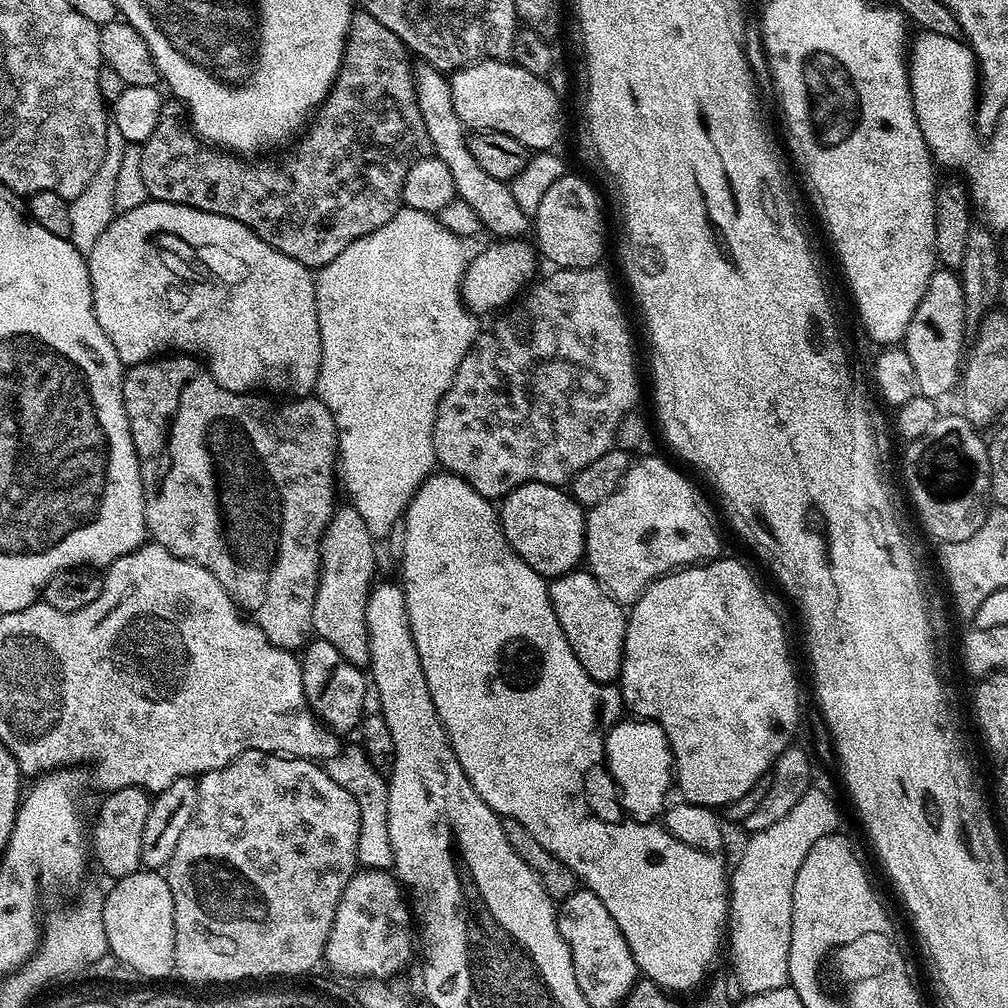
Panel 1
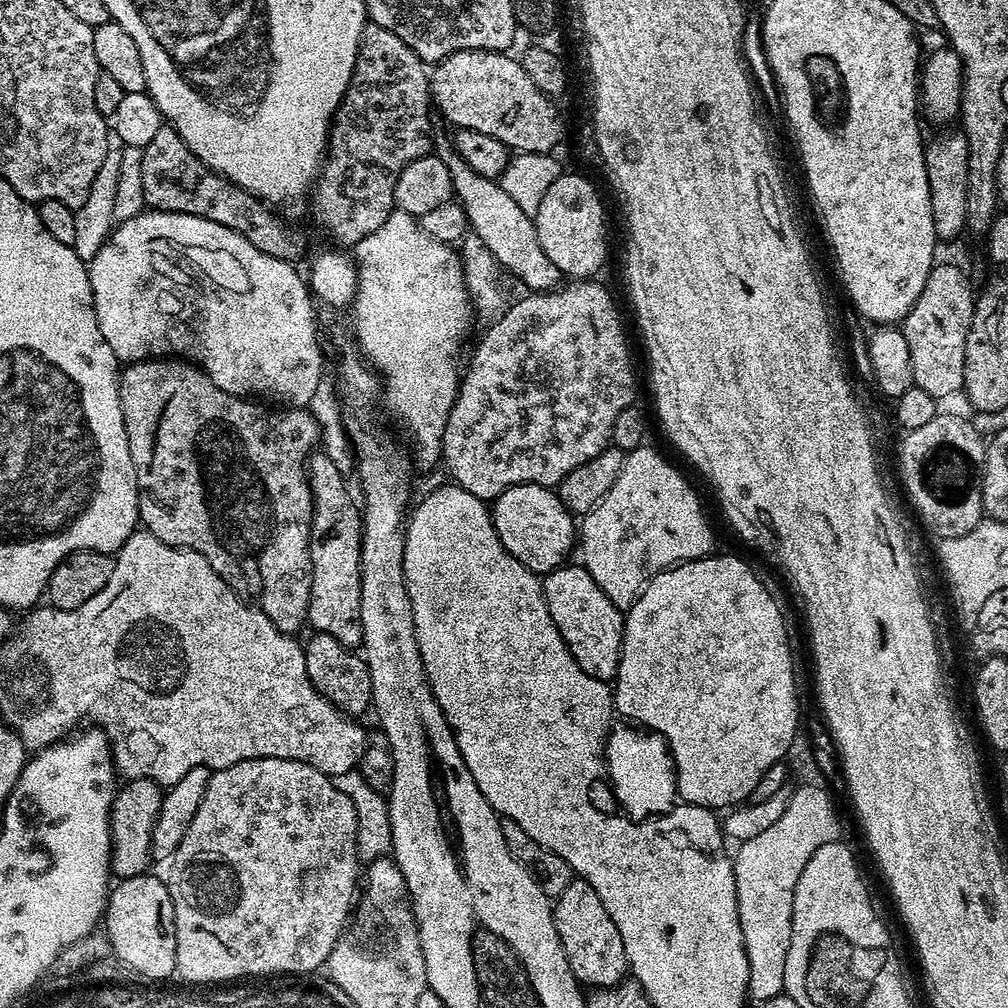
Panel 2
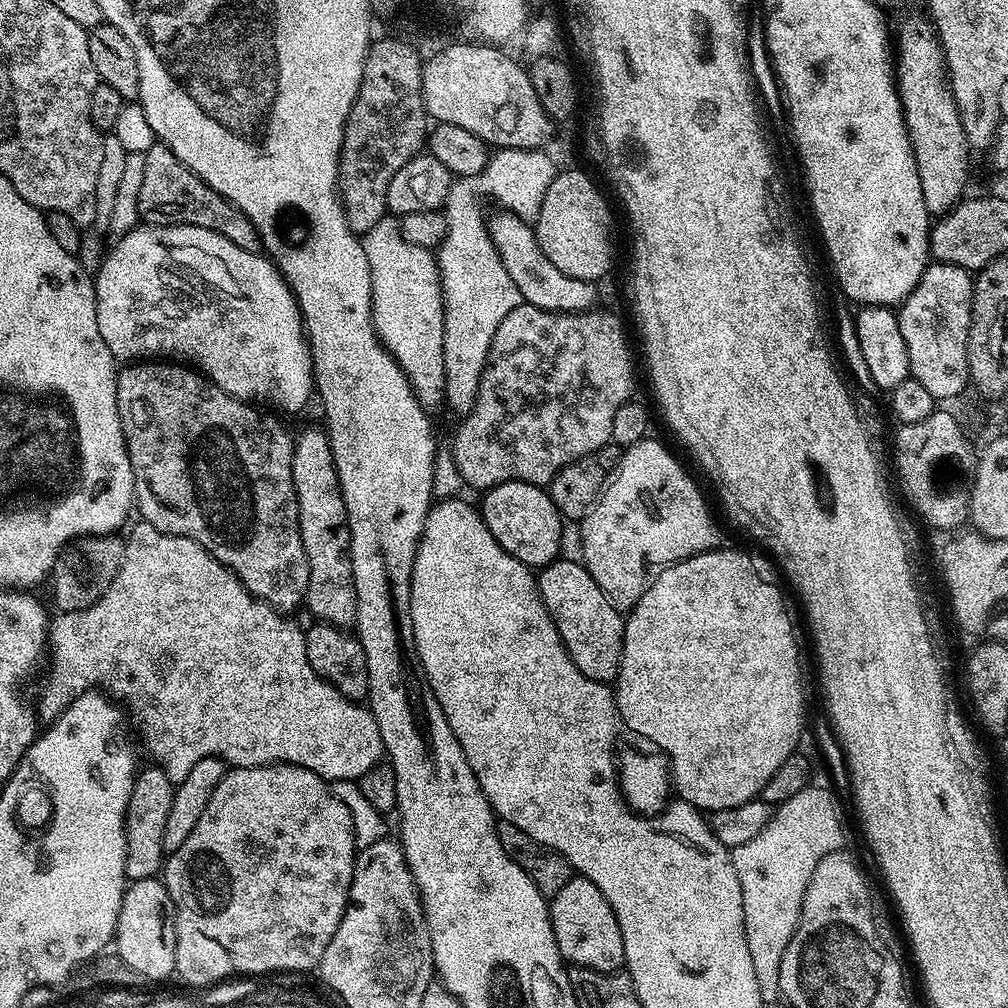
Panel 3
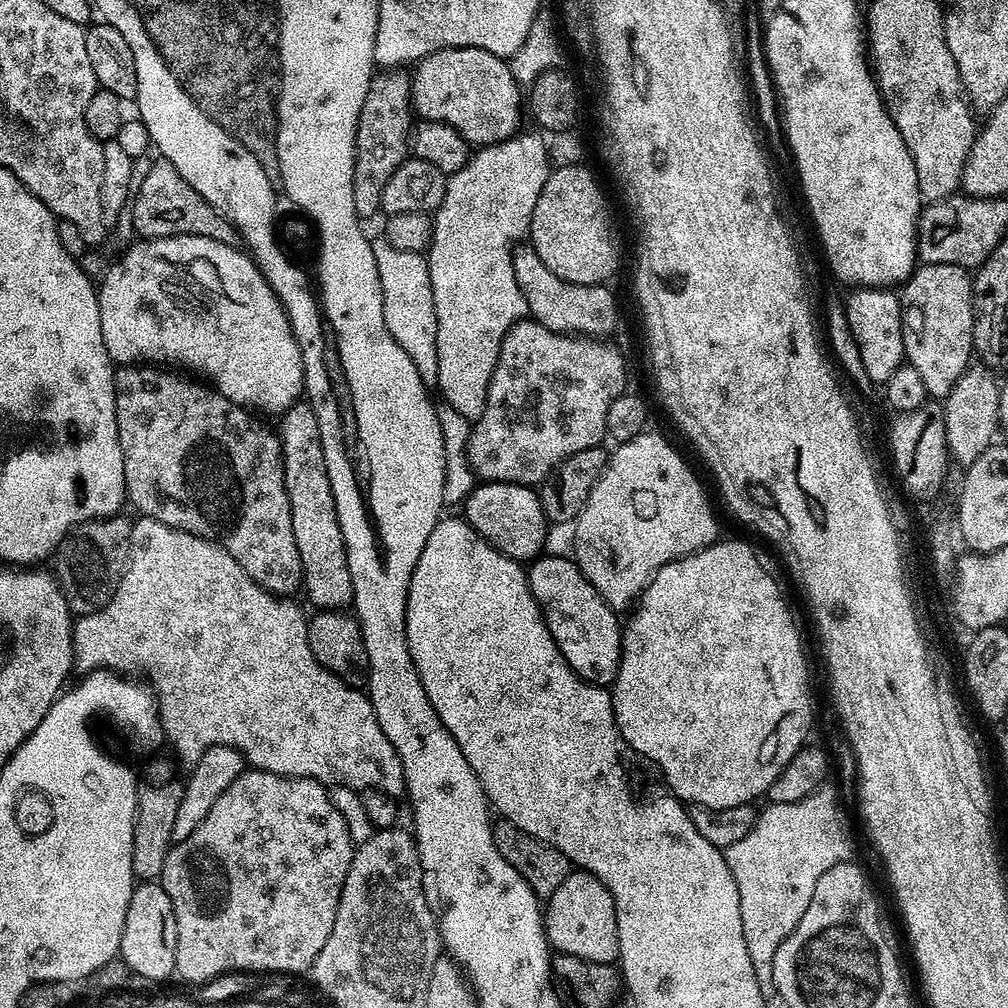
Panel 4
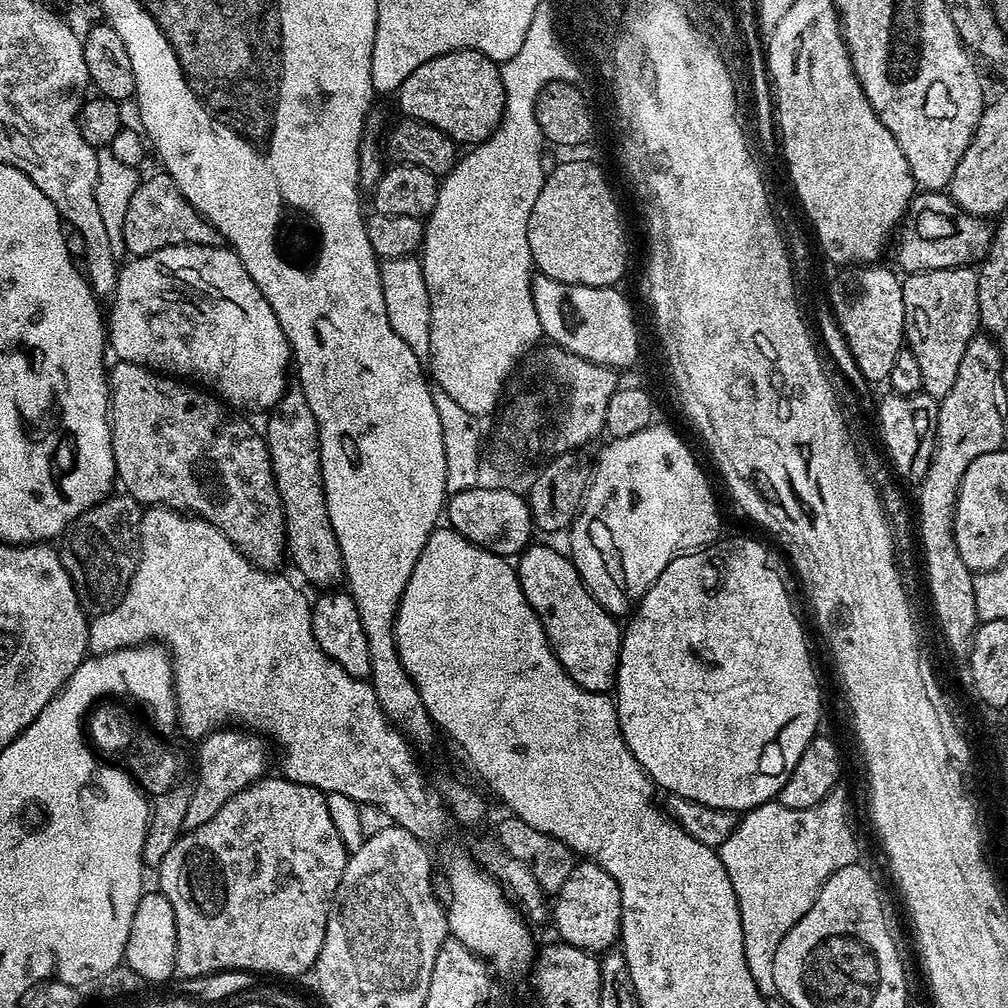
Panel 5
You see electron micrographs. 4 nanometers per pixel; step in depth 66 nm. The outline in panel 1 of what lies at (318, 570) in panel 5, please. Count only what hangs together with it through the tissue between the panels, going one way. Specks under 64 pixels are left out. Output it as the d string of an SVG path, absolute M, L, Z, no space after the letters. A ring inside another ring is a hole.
M351 506L337 507L320 542L320 581L314 602L312 630L319 639L328 640L346 662L364 666L371 661L370 638L366 622L368 595L376 576L377 541L367 532L358 510Z

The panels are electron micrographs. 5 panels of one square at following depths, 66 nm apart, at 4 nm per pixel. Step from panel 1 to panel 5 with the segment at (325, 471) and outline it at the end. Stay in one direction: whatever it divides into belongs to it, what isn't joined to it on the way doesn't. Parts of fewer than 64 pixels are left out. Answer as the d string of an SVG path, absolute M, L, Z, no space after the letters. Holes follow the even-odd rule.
M125 360L113 365L108 372L108 402L119 487L124 487L121 489L141 506L163 506L199 516L226 534L250 563L265 570L279 569L276 567L286 560L284 511L272 473L267 439L261 433L259 436L243 420L243 415L229 410L215 395L191 383Z

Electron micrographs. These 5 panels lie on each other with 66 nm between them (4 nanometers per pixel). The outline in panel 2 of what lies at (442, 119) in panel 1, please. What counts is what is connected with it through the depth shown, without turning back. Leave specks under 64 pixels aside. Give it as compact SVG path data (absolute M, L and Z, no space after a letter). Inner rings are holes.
M437 139L434 152L442 162L446 162L446 170L450 170L452 190L455 199L464 205L469 229L480 235L485 250L497 260L495 263L501 269L504 267L510 275L517 276L528 287L525 289L532 292L547 292L555 289L561 283L562 274L554 266L554 262L546 258L542 246L536 241L535 219L522 211L518 202L510 198L510 194L506 194L499 180L482 178L477 172L470 170L470 166L462 162L451 139Z

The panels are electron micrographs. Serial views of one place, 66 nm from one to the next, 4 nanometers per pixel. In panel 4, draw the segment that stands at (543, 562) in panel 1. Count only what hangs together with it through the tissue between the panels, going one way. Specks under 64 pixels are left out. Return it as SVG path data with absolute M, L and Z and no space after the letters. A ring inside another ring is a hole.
M480 482L462 503L462 516L468 525L479 534L487 544L494 546L511 560L531 562L545 551L550 521L544 515L540 497L531 487L523 484L498 484Z

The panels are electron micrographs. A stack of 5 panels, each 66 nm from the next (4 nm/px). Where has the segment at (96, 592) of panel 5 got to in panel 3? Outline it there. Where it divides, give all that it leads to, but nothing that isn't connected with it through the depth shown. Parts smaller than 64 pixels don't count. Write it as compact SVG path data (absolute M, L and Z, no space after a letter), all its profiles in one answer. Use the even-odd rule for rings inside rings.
M119 535L110 536L80 536L72 540L58 554L50 573L52 584L52 600L60 612L81 612L98 598L106 594L110 582L118 574L124 561L125 541ZM120 539L120 540L119 540Z

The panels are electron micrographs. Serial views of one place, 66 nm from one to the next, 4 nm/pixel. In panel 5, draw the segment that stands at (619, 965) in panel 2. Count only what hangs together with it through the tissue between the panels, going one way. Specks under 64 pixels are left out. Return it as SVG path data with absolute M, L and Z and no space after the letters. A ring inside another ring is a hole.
M591 862L577 863L570 870L566 882L562 882L560 891L555 893L554 900L556 905L553 903L550 908L550 924L556 927L556 932L560 935L557 937L563 943L593 954L603 954L617 943L620 934L620 891L618 882L614 882L614 878L610 878L602 866Z

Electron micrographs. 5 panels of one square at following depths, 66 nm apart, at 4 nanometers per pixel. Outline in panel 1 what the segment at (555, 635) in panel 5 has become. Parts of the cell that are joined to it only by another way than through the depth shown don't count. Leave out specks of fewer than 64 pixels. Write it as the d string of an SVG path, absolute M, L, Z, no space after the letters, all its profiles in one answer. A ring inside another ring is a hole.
M573 570L555 577L549 583L548 593L554 614L566 634L566 642L570 642L574 658L582 662L582 670L600 684L616 684L624 665L624 639L628 625L625 609L606 594L604 587L587 570Z

